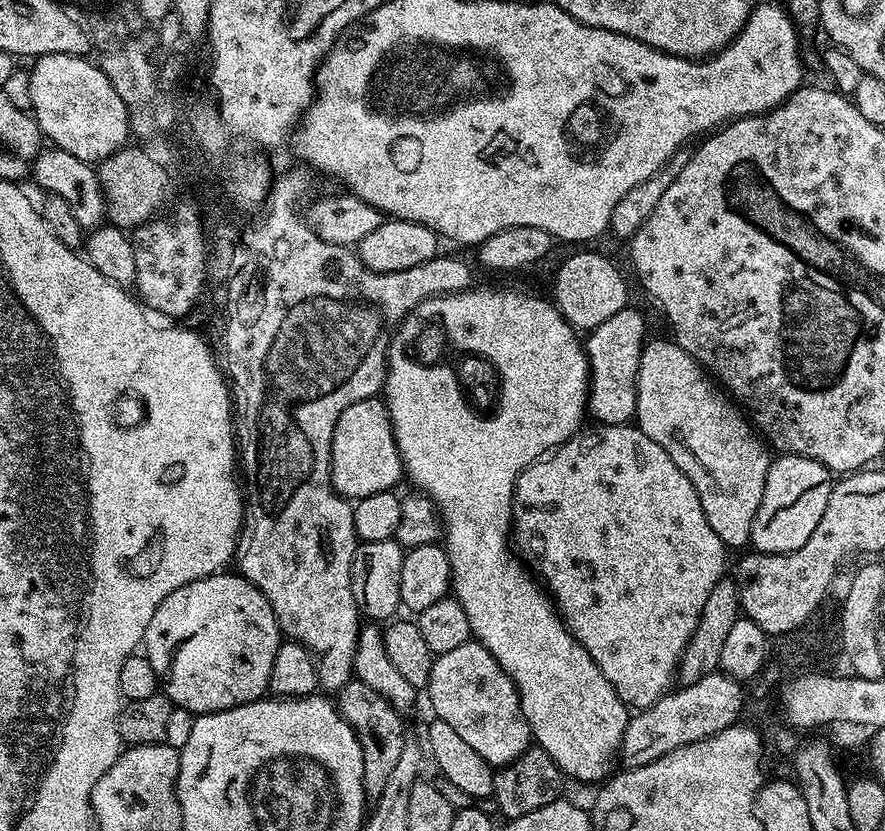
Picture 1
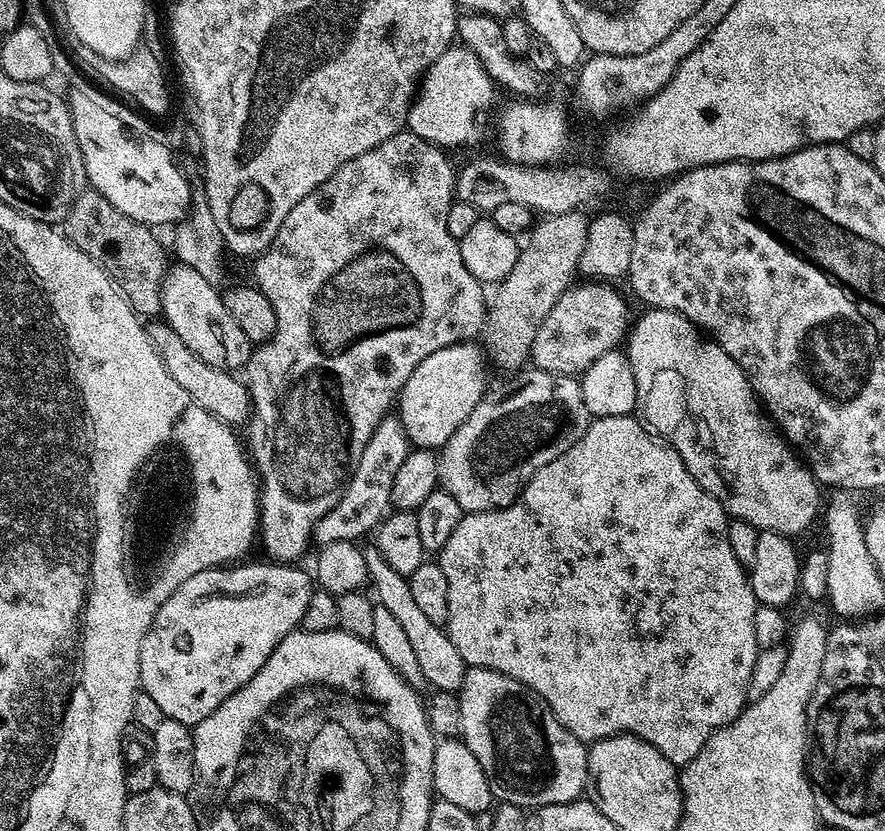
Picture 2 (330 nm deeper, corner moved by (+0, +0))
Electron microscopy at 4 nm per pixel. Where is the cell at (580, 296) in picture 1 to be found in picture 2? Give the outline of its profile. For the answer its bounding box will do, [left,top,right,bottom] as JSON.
[530,282,629,377]

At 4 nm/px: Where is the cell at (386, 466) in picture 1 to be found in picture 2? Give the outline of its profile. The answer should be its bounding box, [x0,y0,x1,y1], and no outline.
[398,342,488,450]

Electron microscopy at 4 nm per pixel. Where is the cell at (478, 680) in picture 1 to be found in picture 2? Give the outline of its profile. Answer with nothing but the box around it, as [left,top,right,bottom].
[458,668,590,810]

